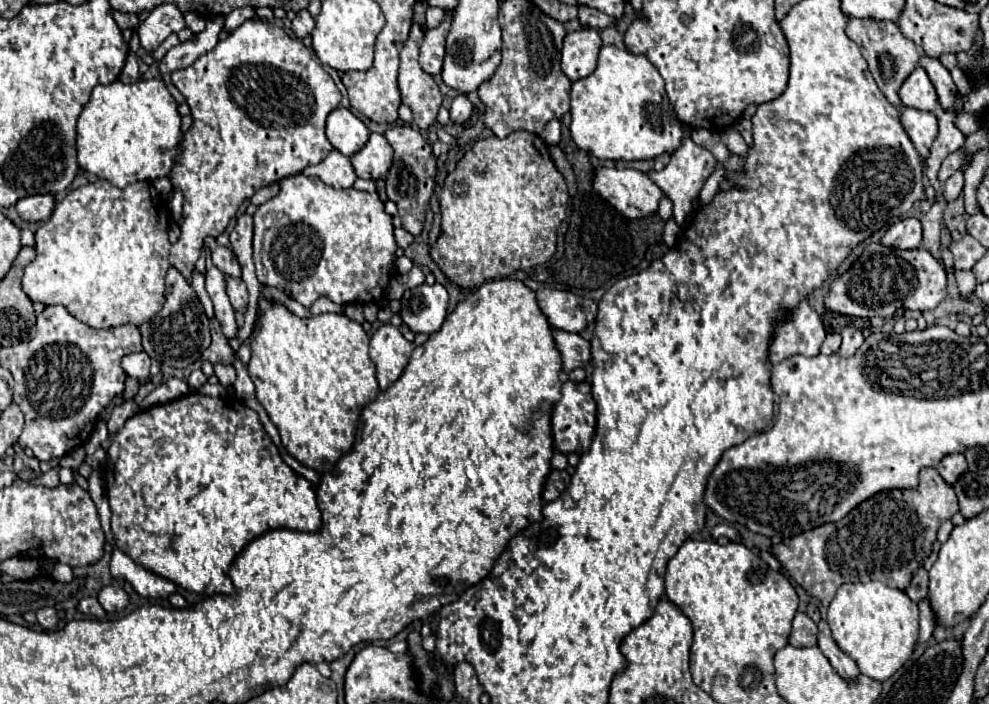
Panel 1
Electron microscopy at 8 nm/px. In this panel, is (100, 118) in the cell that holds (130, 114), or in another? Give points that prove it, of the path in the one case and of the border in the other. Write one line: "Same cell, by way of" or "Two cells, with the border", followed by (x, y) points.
Same cell, by way of (113, 113)

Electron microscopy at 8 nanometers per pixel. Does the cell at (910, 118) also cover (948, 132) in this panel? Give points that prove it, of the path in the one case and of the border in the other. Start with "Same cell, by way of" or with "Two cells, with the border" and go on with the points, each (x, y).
Two cells, with the border (925, 162), (928, 160), (928, 157), (930, 156), (933, 142), (937, 139), (937, 136), (939, 135), (938, 120), (934, 113)

